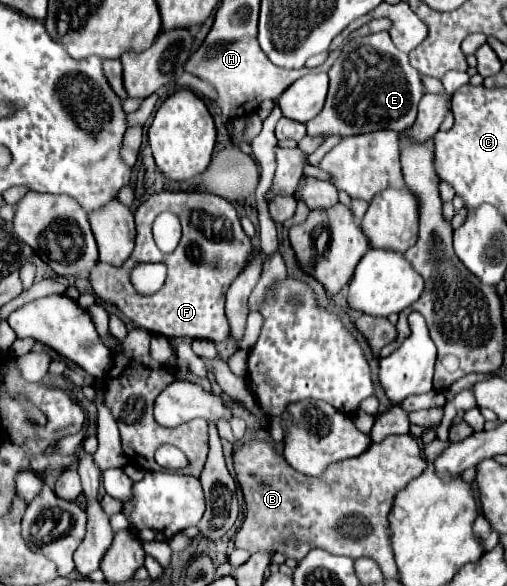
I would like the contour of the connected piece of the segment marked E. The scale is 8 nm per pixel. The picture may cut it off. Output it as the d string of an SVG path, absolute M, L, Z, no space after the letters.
M385 31L349 39L335 65L329 69L329 79L327 103L323 111L307 123L307 135L311 137L327 139L331 135L361 135L381 129L401 133L415 123L417 105L425 95L421 75Z

